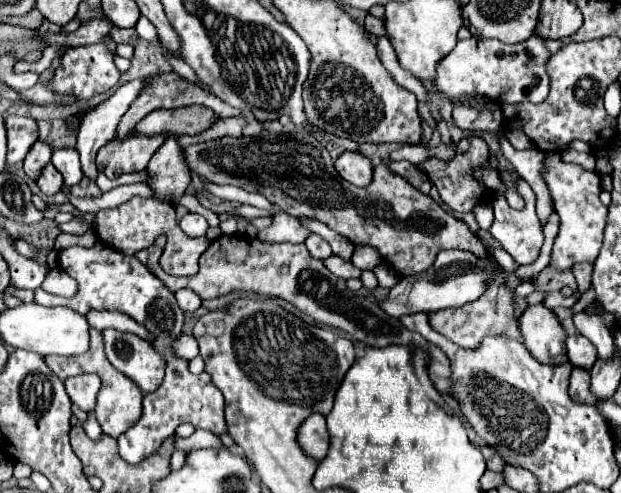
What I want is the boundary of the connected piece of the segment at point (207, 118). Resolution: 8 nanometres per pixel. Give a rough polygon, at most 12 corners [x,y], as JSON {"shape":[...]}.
{"shape":[[202,105],[148,113],[134,135],[198,135],[216,123]]}

